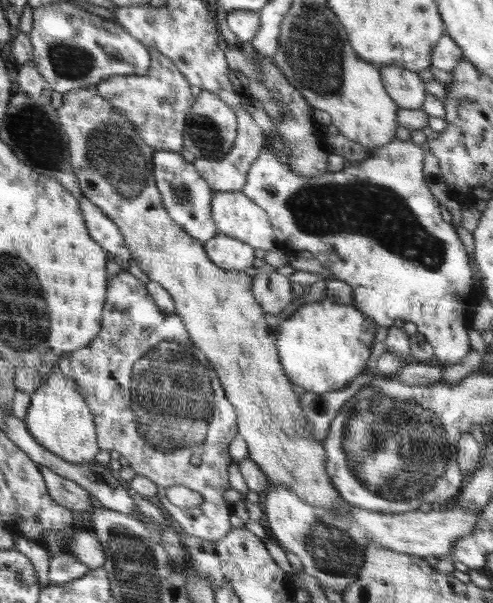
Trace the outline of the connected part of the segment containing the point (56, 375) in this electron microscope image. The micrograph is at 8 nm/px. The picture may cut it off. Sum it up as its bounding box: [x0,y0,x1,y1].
[23,370,101,463]

